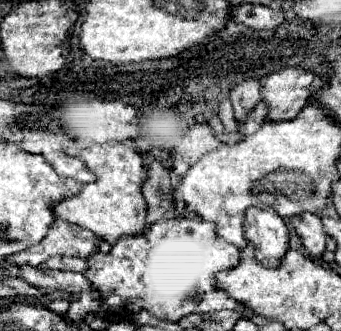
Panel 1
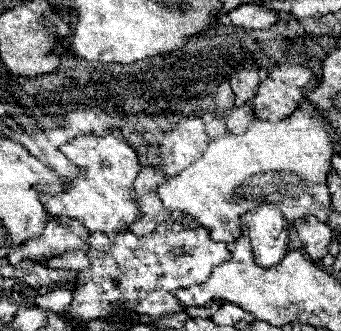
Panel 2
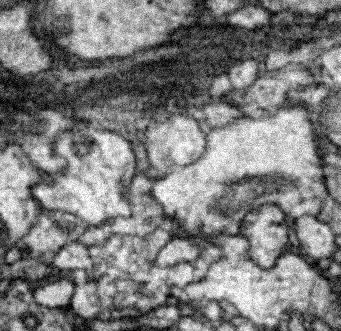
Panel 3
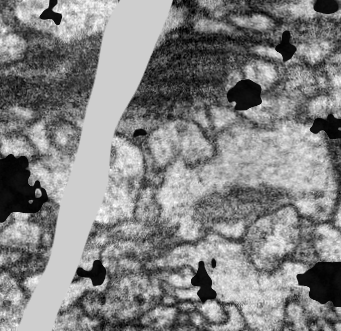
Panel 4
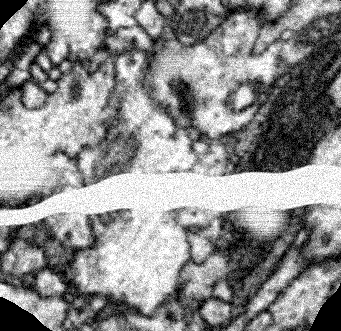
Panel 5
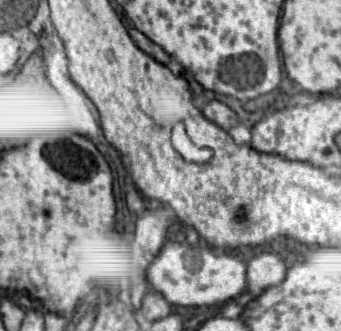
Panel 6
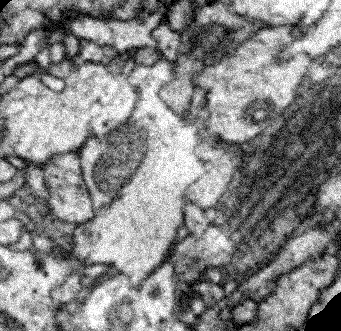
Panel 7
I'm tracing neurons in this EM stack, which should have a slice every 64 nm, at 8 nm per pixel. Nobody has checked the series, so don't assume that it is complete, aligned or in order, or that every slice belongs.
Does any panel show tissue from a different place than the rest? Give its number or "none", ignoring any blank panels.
6

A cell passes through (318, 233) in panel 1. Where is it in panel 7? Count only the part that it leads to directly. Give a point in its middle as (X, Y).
(5, 233)

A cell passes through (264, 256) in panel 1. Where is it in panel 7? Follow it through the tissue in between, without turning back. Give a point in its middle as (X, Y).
(68, 198)

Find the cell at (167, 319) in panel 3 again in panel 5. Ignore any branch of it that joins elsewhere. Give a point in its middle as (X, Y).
(56, 48)

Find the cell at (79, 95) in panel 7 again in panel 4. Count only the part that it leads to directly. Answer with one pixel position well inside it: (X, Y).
(225, 274)

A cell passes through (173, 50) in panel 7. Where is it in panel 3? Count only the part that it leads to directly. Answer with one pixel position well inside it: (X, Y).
(74, 256)

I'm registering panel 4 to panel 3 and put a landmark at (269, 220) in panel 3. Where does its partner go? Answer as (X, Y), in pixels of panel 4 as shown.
(281, 226)

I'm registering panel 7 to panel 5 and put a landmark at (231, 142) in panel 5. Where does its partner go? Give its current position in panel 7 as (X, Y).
(233, 156)

